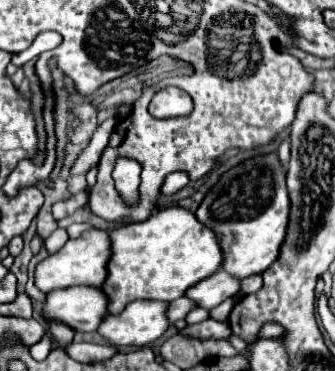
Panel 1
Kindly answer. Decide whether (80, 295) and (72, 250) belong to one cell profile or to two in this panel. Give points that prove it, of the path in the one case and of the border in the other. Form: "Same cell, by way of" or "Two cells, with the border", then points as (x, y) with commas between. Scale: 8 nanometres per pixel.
Two cells, with the border (45, 295), (48, 292), (57, 289), (71, 288), (72, 286), (82, 285), (94, 288), (101, 288)

